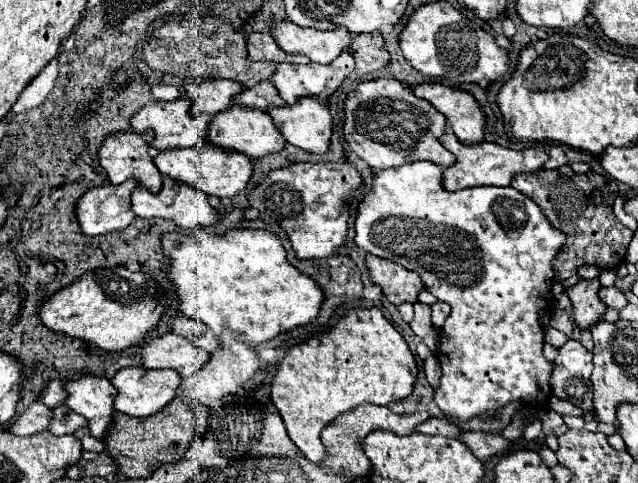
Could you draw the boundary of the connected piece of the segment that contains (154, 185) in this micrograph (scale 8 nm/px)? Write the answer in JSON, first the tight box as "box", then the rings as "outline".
{"box":[100,133,162,193],"outline":[[[114,133],[100,147],[100,165],[108,173],[112,185],[126,179],[140,181],[152,193],[162,187],[162,173],[150,155],[150,133]]]}

